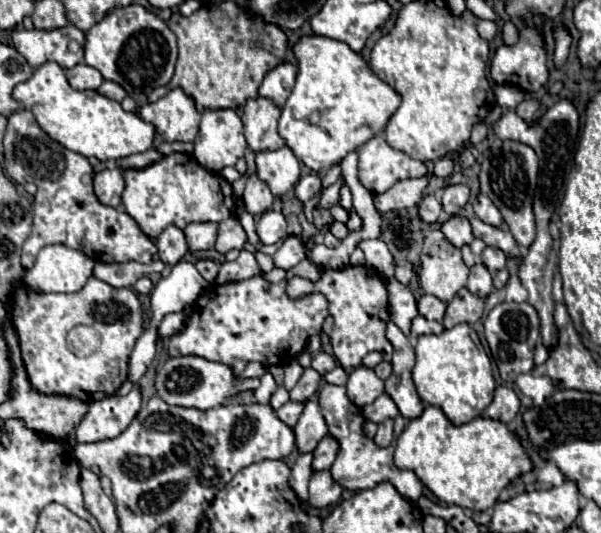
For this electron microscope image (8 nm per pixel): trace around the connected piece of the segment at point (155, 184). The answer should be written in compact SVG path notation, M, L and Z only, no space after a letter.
M171 152L151 166L125 170L125 190L121 194L121 200L125 212L151 240L155 240L171 224L183 230L191 222L217 222L219 236L215 250L219 254L227 254L233 248L241 250L243 244L247 242L245 230L231 216L231 206L235 204L231 184L221 174L203 168L189 154Z

